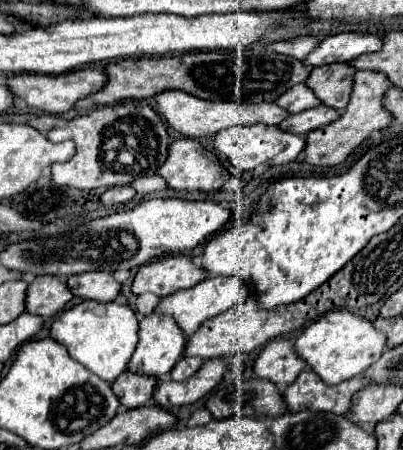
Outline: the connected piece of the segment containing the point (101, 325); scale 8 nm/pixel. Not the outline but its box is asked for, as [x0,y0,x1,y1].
[50,300,138,382]

